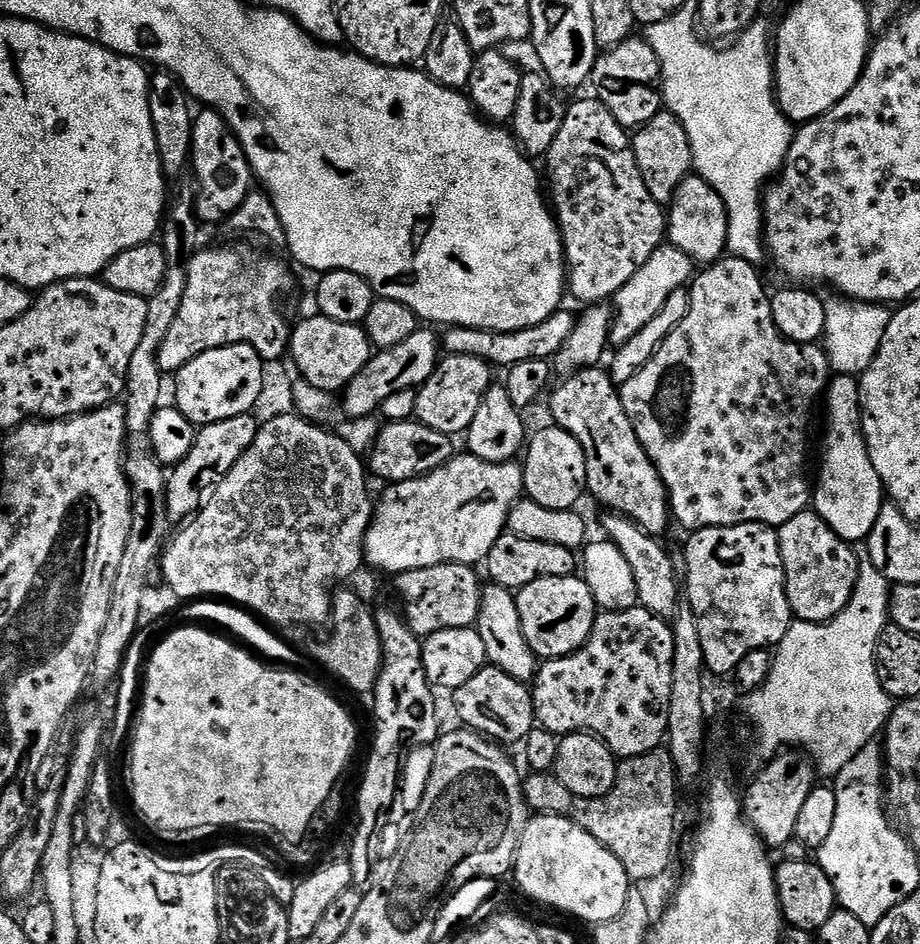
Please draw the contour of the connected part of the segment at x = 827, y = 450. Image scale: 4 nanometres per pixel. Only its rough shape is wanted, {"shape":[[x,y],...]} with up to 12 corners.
{"shape":[[860,382],[826,389],[814,511],[867,541],[886,502],[860,426]]}

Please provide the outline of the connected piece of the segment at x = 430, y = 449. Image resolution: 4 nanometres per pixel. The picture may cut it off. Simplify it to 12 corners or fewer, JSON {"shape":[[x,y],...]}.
{"shape":[[385,423],[366,464],[388,484],[429,476],[457,455],[453,437]]}

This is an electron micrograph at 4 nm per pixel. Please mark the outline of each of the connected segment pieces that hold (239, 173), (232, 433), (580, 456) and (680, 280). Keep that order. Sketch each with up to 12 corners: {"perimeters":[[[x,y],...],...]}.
{"perimeters":[[[213,108],[192,121],[196,217],[220,224],[253,187],[238,138]],[[255,415],[197,431],[168,476],[170,517],[191,518],[254,442]],[[555,426],[531,433],[524,496],[546,510],[586,496],[586,454]],[[661,244],[616,292],[611,343],[634,338],[693,276]]]}

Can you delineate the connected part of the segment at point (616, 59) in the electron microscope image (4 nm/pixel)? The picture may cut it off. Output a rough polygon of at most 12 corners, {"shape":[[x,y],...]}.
{"shape":[[629,38],[596,57],[590,88],[625,128],[662,110],[658,54]]}

